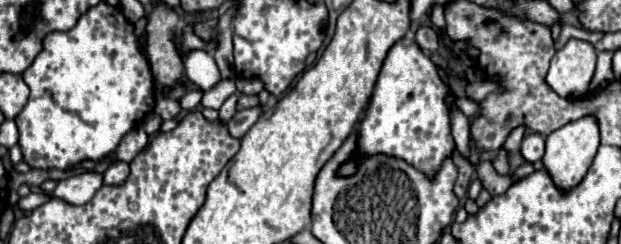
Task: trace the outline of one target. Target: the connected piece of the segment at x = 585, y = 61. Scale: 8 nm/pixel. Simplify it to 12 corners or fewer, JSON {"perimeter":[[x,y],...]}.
{"perimeter":[[570,39],[546,75],[564,99],[586,95],[596,49]]}

